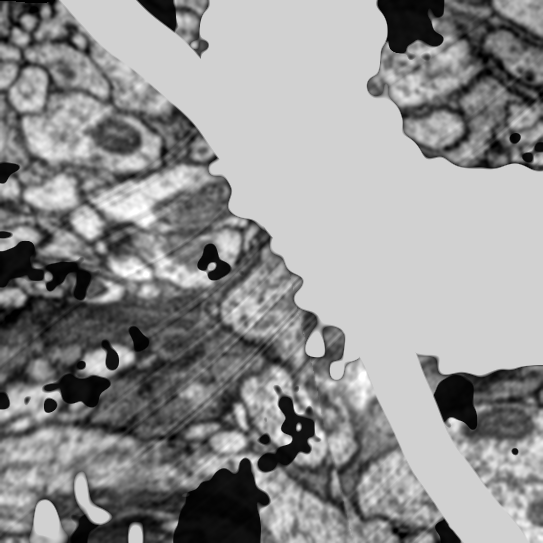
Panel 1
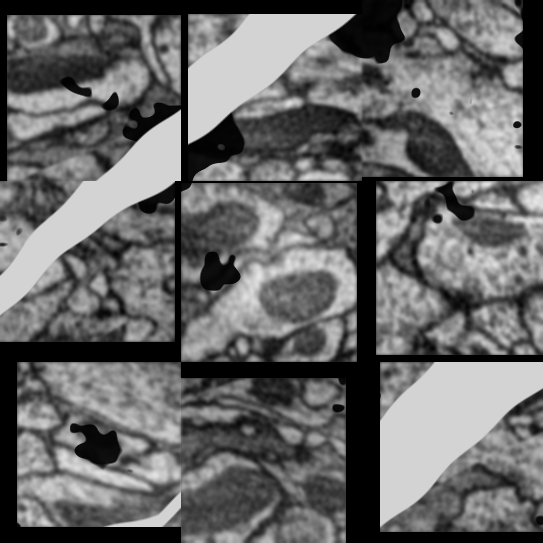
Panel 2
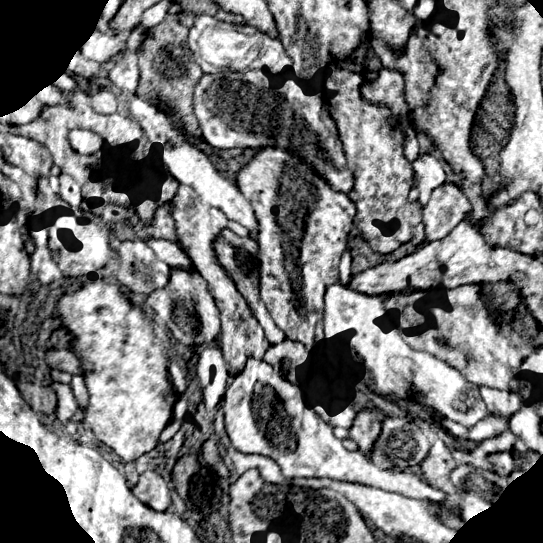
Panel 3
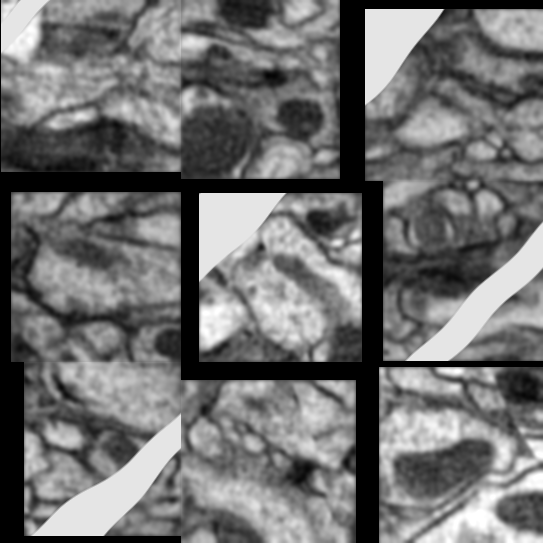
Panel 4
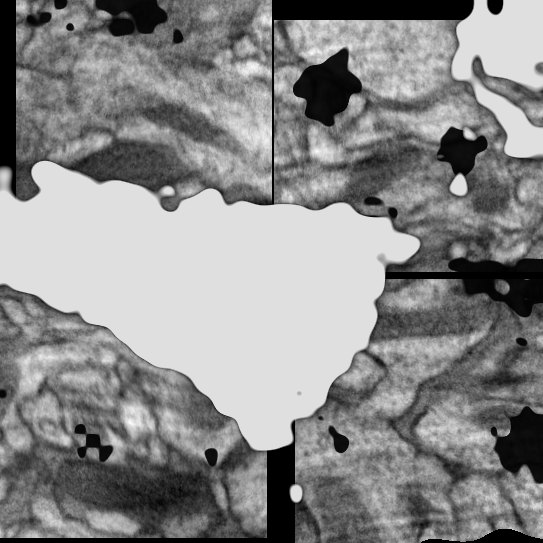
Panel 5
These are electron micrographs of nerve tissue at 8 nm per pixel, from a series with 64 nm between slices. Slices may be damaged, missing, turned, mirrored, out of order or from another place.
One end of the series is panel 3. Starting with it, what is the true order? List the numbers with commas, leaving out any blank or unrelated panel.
3, 4, 2, 5, 1

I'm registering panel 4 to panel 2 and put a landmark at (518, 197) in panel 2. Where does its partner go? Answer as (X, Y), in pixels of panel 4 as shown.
(139, 228)

